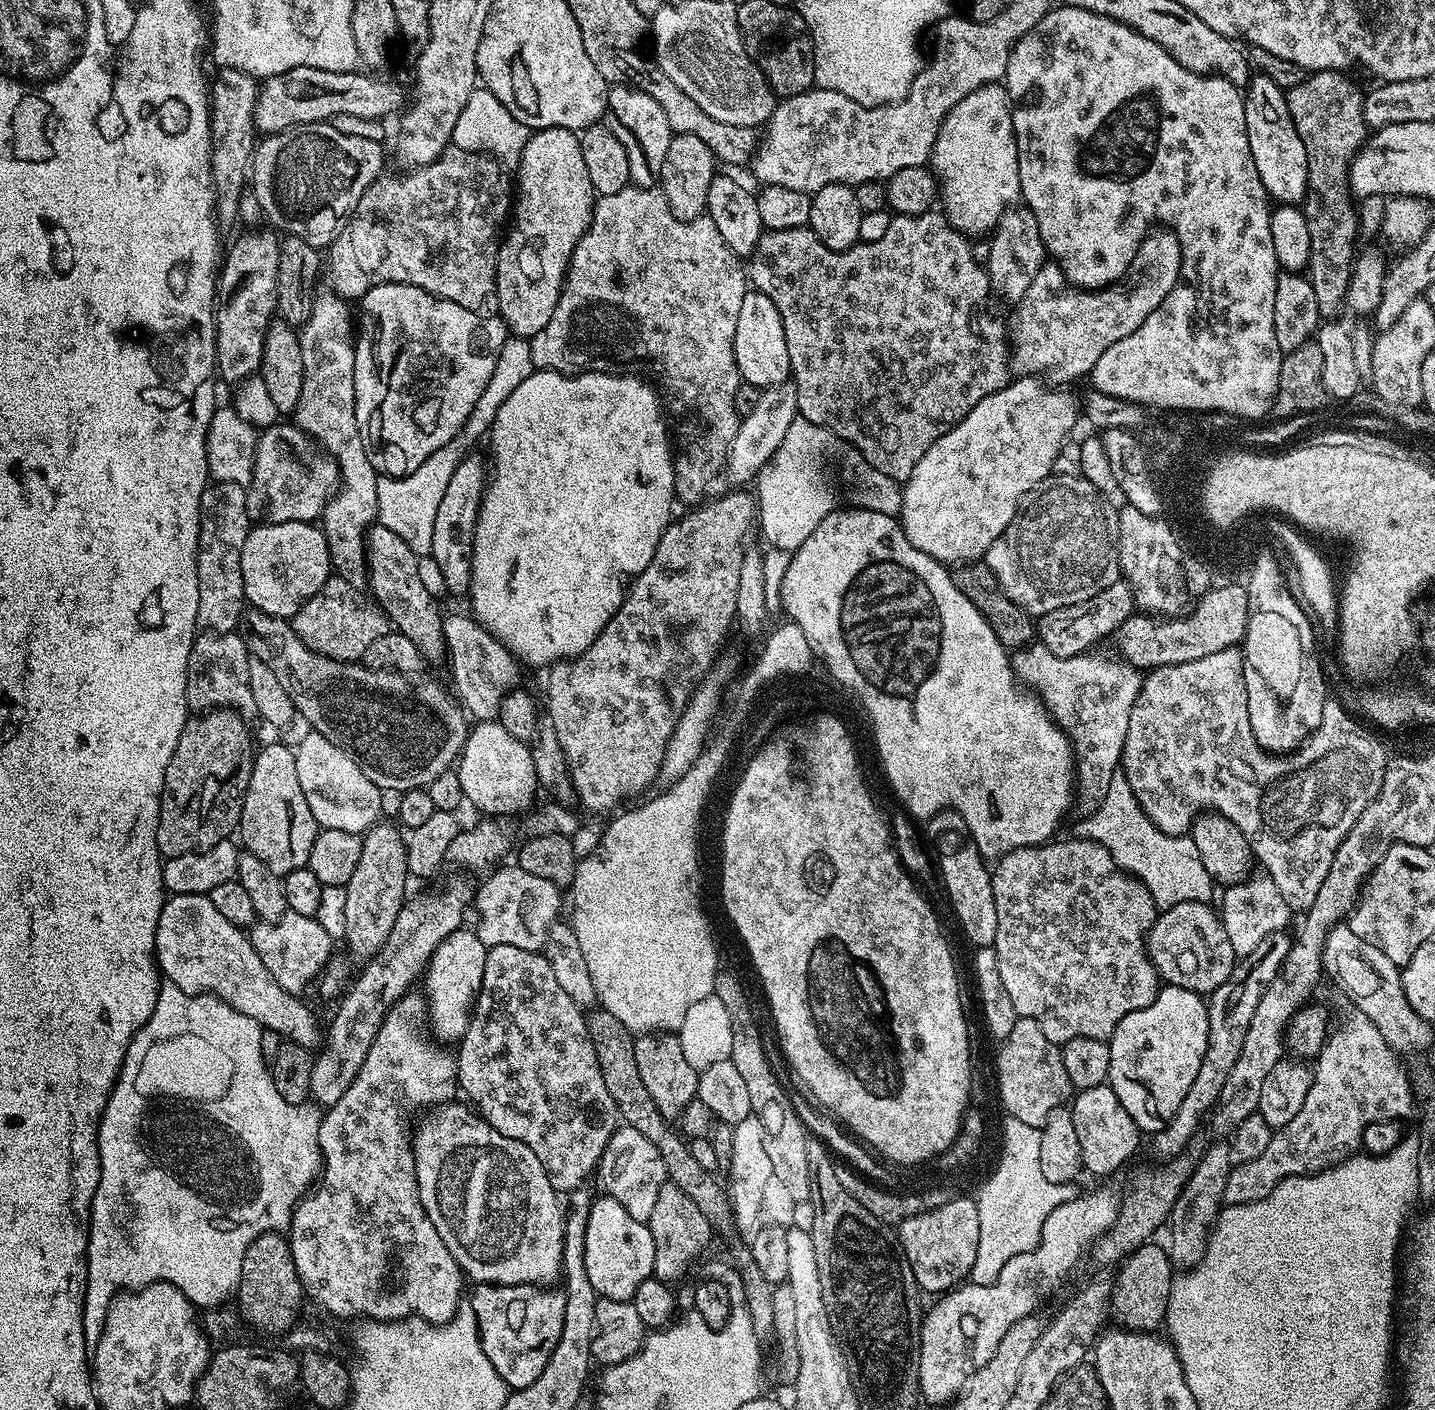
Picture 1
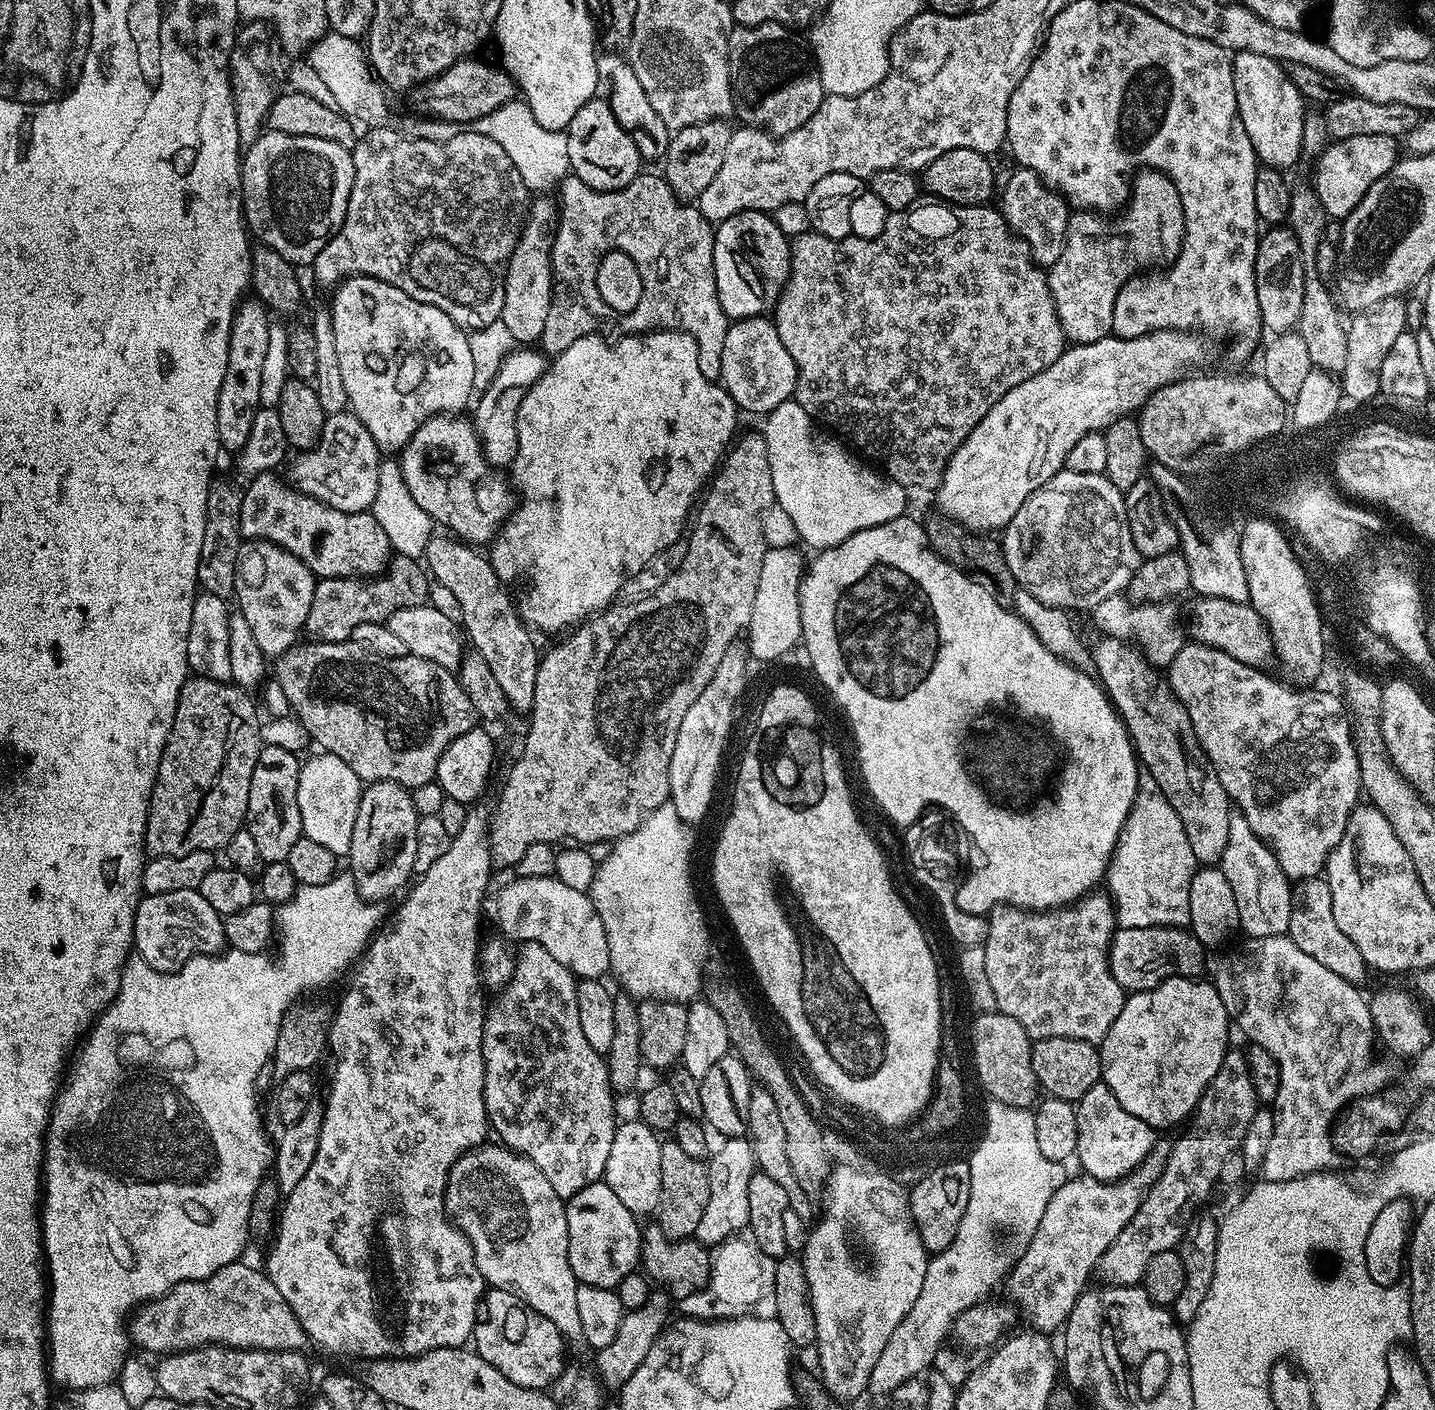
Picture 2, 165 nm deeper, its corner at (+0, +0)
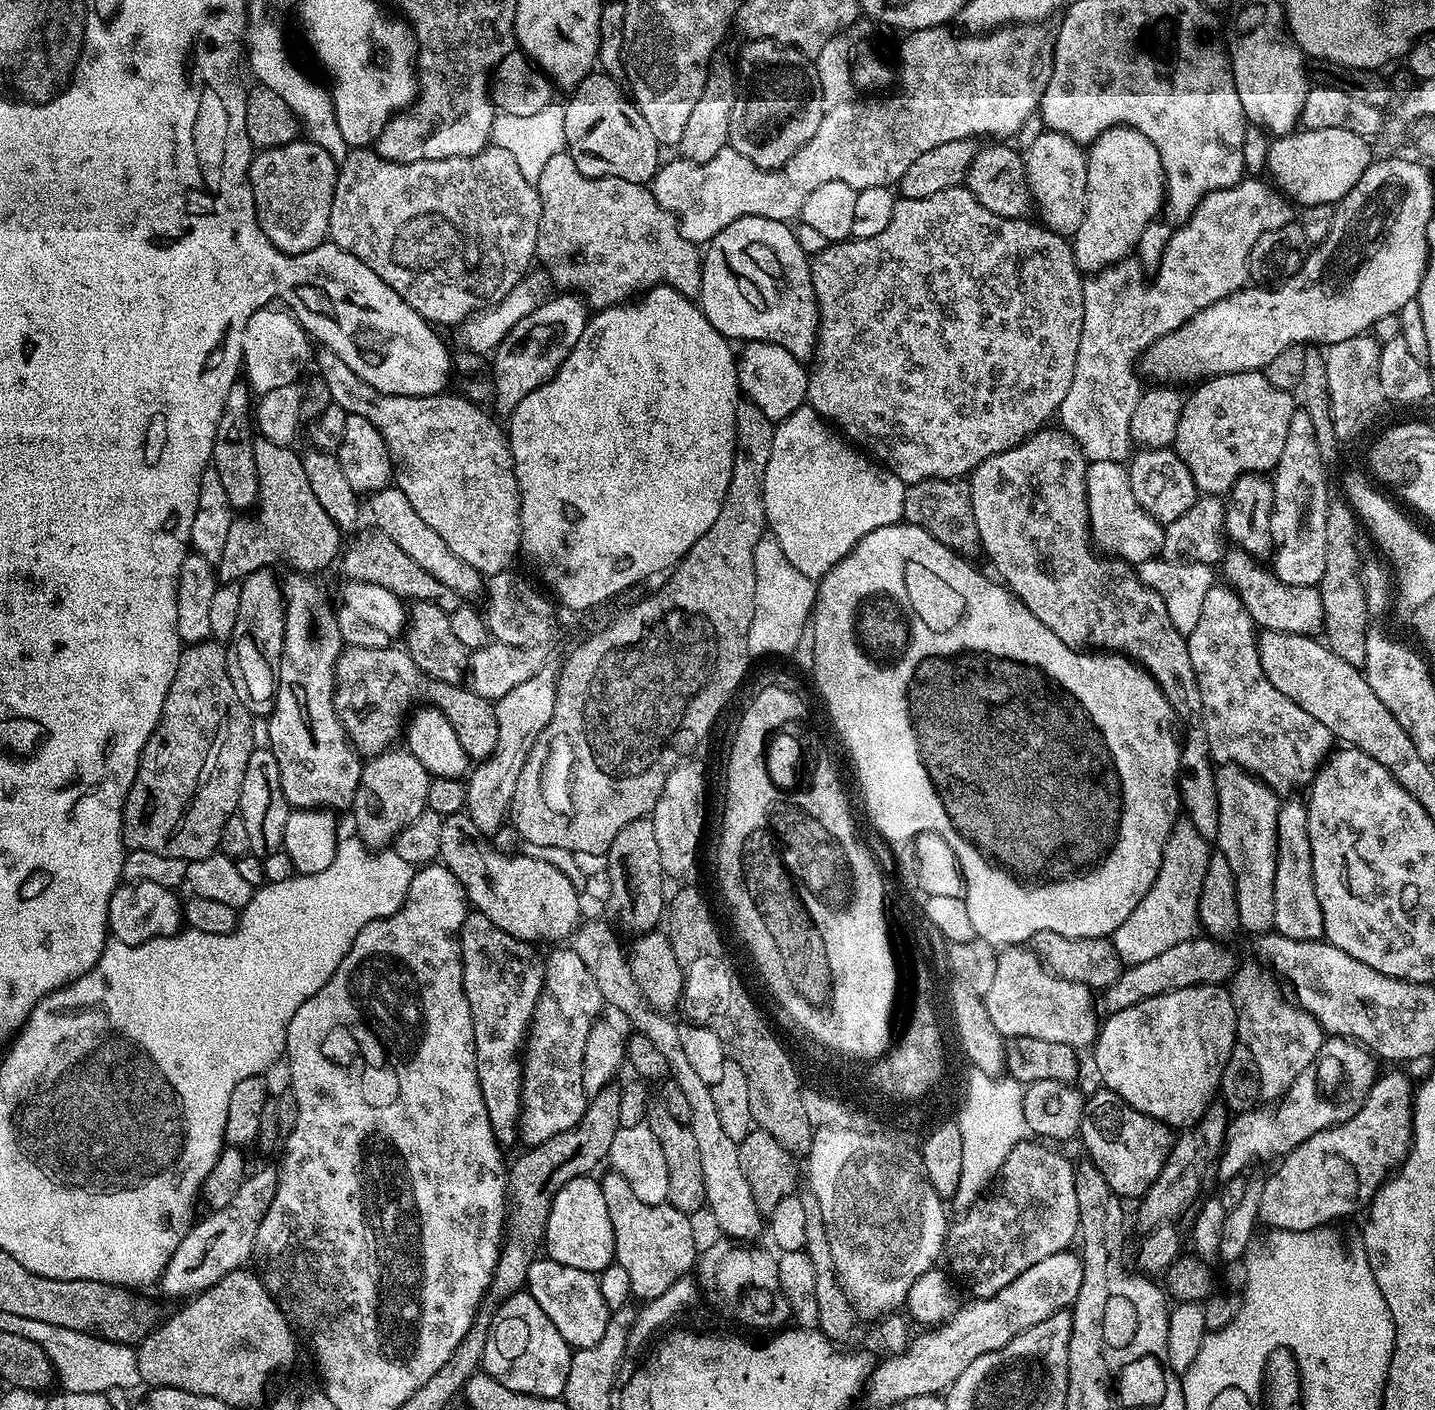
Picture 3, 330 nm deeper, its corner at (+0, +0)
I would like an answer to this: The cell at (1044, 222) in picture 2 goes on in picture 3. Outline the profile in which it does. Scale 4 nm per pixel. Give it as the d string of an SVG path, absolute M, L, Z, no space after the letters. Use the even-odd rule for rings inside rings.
M1040 130L1029 142L1028 152L1025 151L1023 157L1032 203L1038 216L1040 212L1039 223L1062 237L1075 236L1078 226L1082 226L1082 214L1086 214L1088 157L1085 149L1064 132Z

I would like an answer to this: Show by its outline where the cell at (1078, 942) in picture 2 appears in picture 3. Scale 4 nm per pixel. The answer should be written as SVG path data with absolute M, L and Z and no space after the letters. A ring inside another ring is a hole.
M1008 946L997 955L998 967L994 970L990 990L983 996L986 1014L990 1014L990 1022L994 1022L994 1030L1007 1038L1042 1038L1046 1042L1062 1042L1062 1046L1070 1046L1077 1050L1091 1049L1098 1035L1098 1013L1094 1003L1093 989L1085 984L1070 982L1060 976L1053 976L1045 965L1040 963L1039 956L1024 946Z

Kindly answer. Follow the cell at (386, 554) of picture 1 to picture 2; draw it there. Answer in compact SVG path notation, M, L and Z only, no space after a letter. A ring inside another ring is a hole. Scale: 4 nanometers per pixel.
M275 471L259 472L251 477L242 492L240 535L245 541L265 540L279 544L296 555L316 578L346 576L376 578L387 569L394 551L390 538L367 512L343 512L334 506L319 504L314 498L293 488Z

